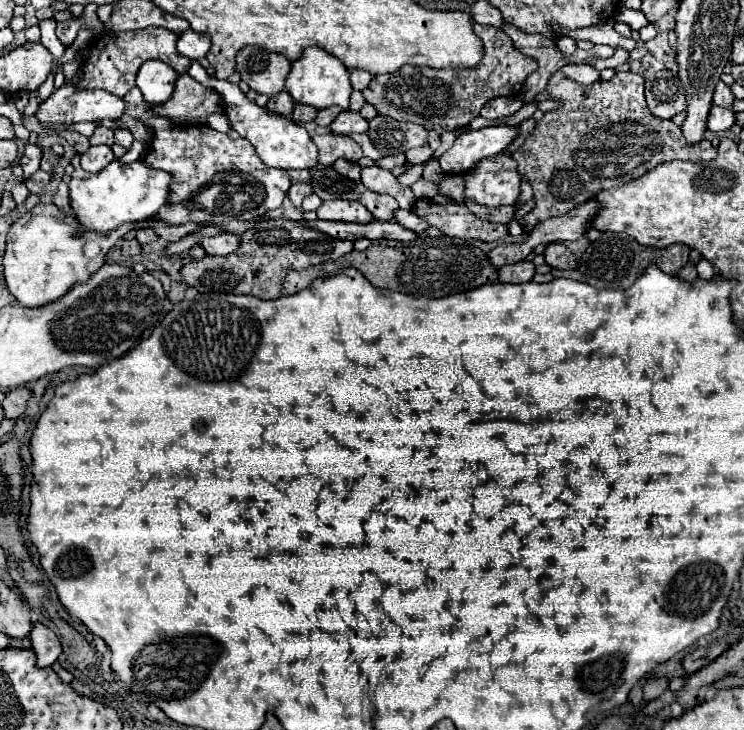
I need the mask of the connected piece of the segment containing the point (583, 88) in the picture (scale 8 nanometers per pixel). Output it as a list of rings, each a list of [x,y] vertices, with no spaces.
[[[556,71],[548,81],[546,91],[550,93],[550,99],[562,99],[562,107],[544,113],[544,117],[536,123],[532,135],[528,135],[526,145],[522,145],[518,151],[512,153],[514,161],[518,163],[518,173],[528,177],[536,199],[536,207],[524,217],[526,231],[536,227],[544,219],[558,217],[572,211],[580,203],[592,199],[598,191],[618,187],[632,179],[642,177],[646,171],[652,171],[658,163],[676,161],[676,159],[700,163],[716,157],[716,149],[710,145],[710,141],[702,139],[700,143],[692,145],[684,139],[682,131],[674,121],[662,121],[650,113],[644,99],[644,77],[638,73],[630,73],[630,71],[616,73],[610,81],[580,85],[564,77],[562,71]]]

